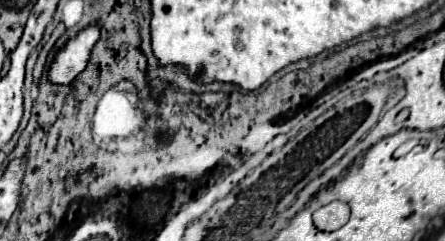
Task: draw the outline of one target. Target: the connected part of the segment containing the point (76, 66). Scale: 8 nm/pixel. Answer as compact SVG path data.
M95 21L69 39L53 57L49 65L49 81L53 85L71 85L87 67L91 51L101 37L101 25Z

